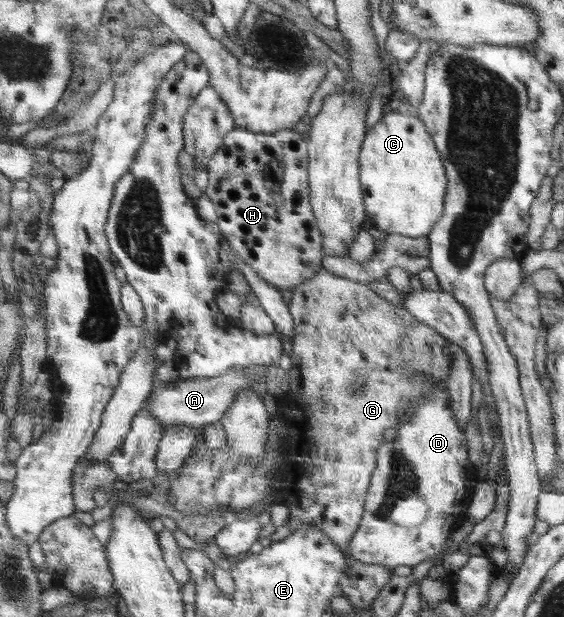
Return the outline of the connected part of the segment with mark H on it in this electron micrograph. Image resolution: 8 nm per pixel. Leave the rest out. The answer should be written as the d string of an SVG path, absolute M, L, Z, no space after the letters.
M234 127L223 138L217 153L210 157L208 185L204 194L214 205L216 224L230 247L245 263L254 269L261 280L275 286L279 292L293 291L303 282L311 280L322 268L324 258L322 230L317 229L313 209L309 205L307 187L308 143L295 130L275 133L253 133L251 130Z

